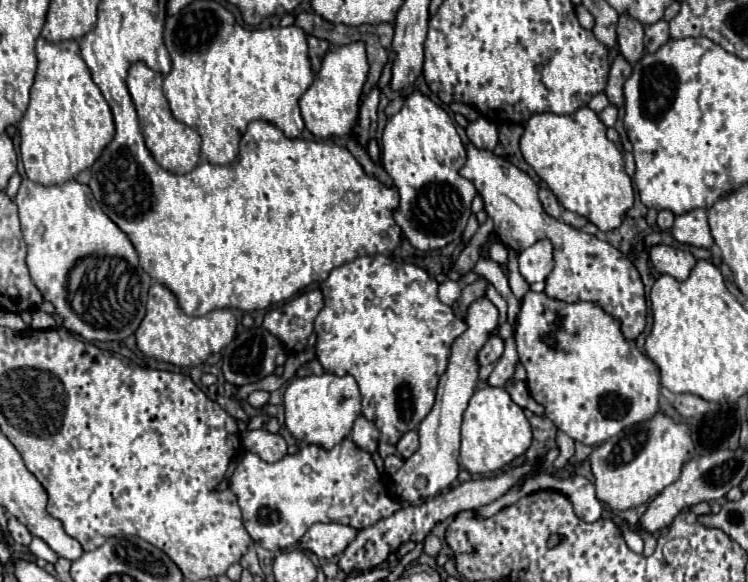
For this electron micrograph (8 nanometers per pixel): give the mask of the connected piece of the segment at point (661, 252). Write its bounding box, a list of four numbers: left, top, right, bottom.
[649,246,697,280]

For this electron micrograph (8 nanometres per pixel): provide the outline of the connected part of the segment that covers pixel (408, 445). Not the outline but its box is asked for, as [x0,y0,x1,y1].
[397,430,419,458]

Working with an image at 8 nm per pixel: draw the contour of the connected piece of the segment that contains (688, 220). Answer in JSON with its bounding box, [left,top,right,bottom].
[671,208,713,248]

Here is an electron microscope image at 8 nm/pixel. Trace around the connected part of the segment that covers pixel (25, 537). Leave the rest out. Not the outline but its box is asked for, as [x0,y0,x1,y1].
[7,518,31,546]

